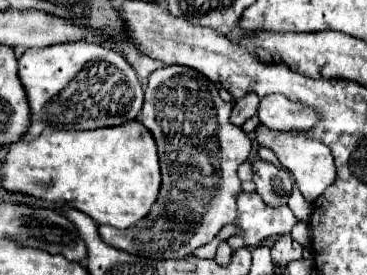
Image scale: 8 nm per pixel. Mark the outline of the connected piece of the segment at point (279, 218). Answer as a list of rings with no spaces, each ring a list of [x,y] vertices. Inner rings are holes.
[[[243,191],[237,201],[237,221],[241,233],[235,233],[227,239],[229,247],[241,249],[241,247],[257,247],[261,241],[269,237],[281,237],[291,233],[291,229],[297,225],[297,217],[291,209],[269,209],[267,213],[247,213],[247,225],[243,227]]]

